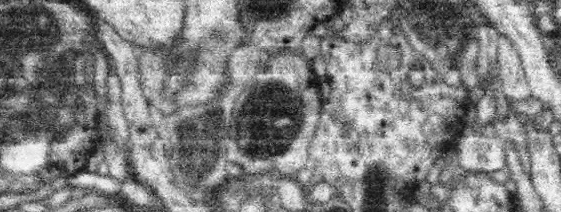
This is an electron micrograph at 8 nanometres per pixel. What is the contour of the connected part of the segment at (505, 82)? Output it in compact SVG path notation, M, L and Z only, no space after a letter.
M503 34L499 35L497 45L495 57L506 98L513 103L520 103L531 98L532 92L521 66L517 49Z

